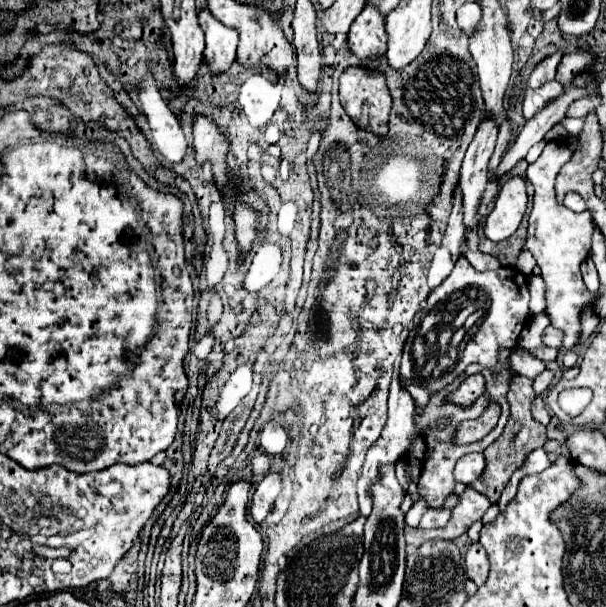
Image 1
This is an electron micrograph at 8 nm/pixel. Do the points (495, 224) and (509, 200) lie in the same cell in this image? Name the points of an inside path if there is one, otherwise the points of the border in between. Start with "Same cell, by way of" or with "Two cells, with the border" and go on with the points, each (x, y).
Same cell, by way of (509, 216)

